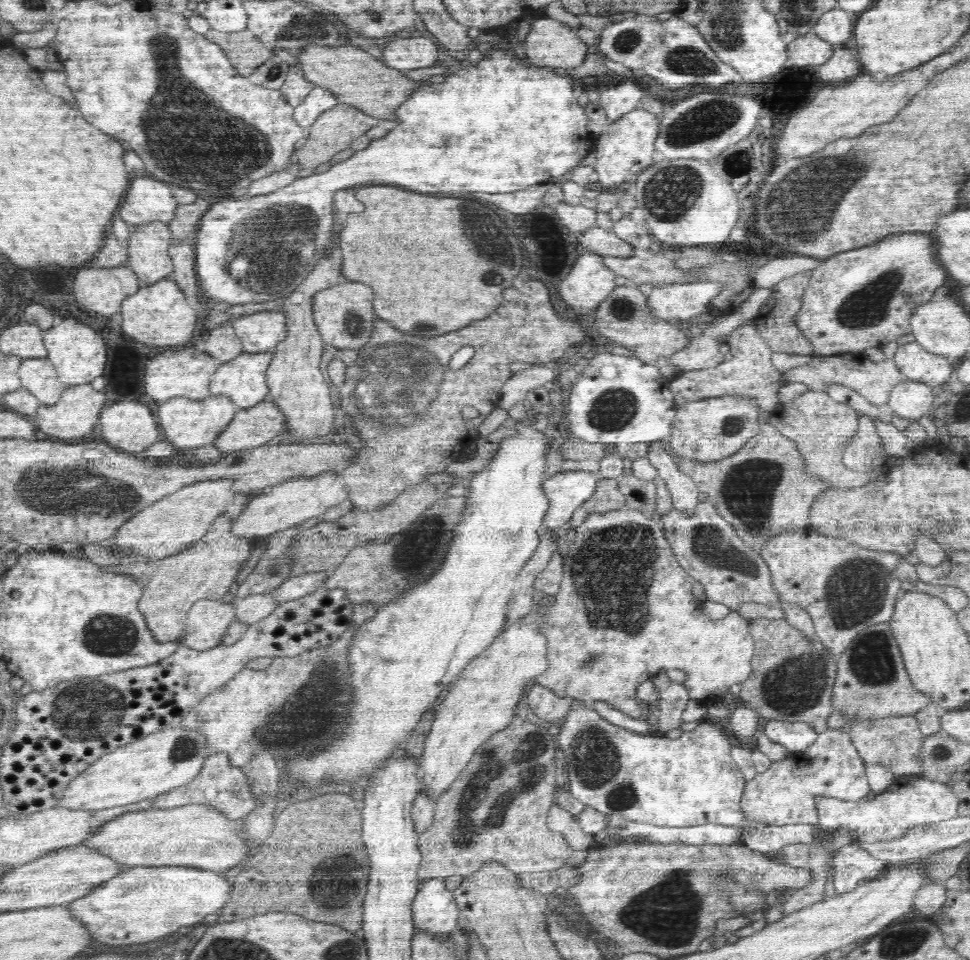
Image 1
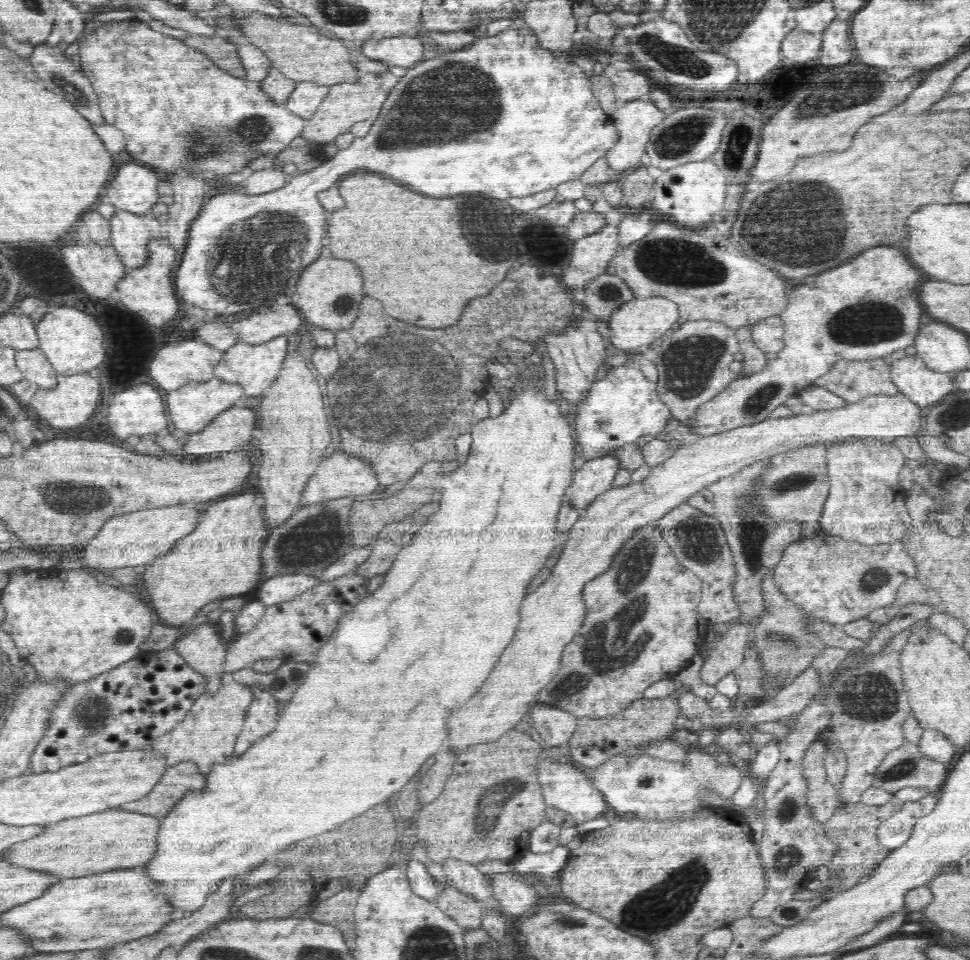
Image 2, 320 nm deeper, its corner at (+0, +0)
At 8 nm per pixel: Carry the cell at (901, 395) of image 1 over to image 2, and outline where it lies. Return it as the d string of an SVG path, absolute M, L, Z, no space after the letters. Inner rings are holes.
M898 392L894 395L875 394L867 396L865 399L855 403L848 403L842 408L835 408L824 412L806 410L800 416L766 418L762 422L736 427L729 431L724 431L712 436L696 436L696 441L686 442L675 448L674 454L662 462L652 467L650 476L640 482L630 483L628 486L614 488L601 493L589 504L581 513L580 519L576 521L574 527L568 532L568 540L564 544L564 550L558 558L555 566L551 568L551 576L548 580L532 592L532 596L526 596L520 608L520 624L518 632L514 634L514 640L506 648L506 652L500 656L496 670L490 672L486 686L478 690L478 694L468 700L462 708L450 712L448 718L448 728L450 728L450 748L460 748L466 750L469 746L492 742L498 740L505 732L519 727L528 718L528 706L532 704L534 696L542 692L546 684L552 682L552 678L560 670L560 660L562 660L562 650L566 644L570 644L584 624L586 616L586 604L584 598L578 598L580 592L584 590L586 582L590 582L594 576L600 576L606 572L618 554L618 548L622 548L626 540L630 540L634 534L645 527L646 524L662 519L670 510L686 503L693 495L704 489L708 484L712 484L726 476L732 476L749 464L771 458L774 455L794 450L804 445L818 444L824 442L832 445L846 439L880 439L886 442L897 442L914 435L922 424L922 407L908 400L906 396Z

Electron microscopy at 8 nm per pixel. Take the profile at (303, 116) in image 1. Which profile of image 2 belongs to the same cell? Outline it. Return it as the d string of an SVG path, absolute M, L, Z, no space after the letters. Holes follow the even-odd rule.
M310 81L297 83L285 106L290 113L308 121L313 118L328 93L329 86L318 85Z

